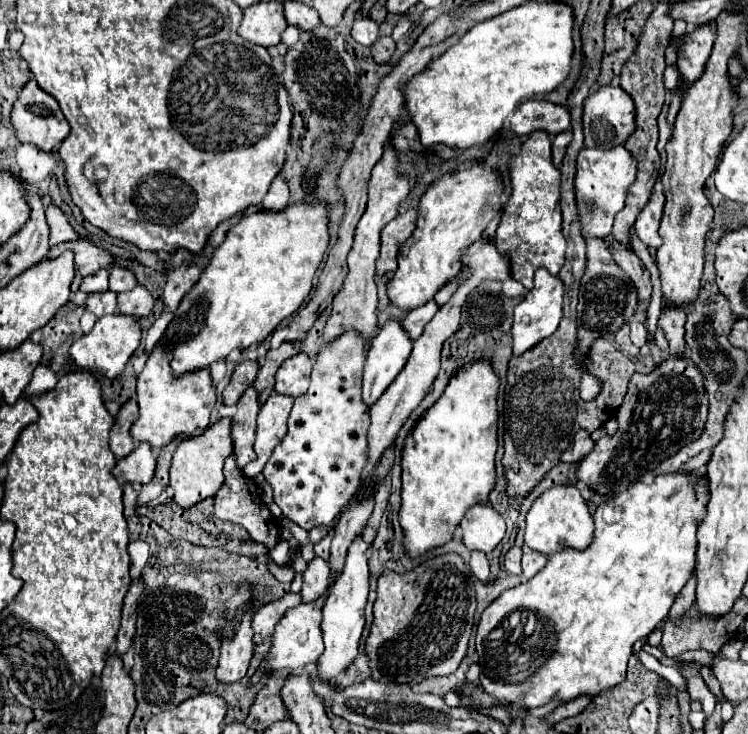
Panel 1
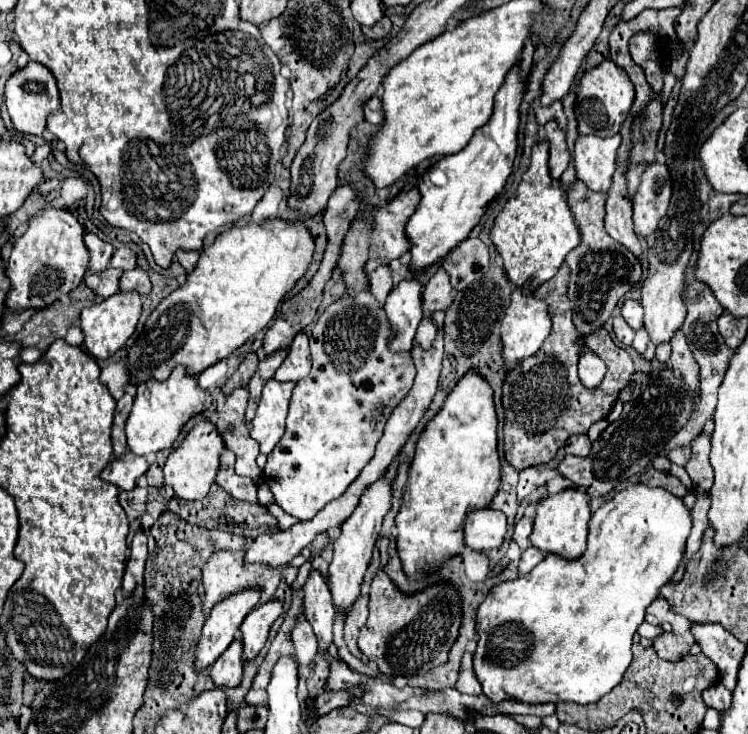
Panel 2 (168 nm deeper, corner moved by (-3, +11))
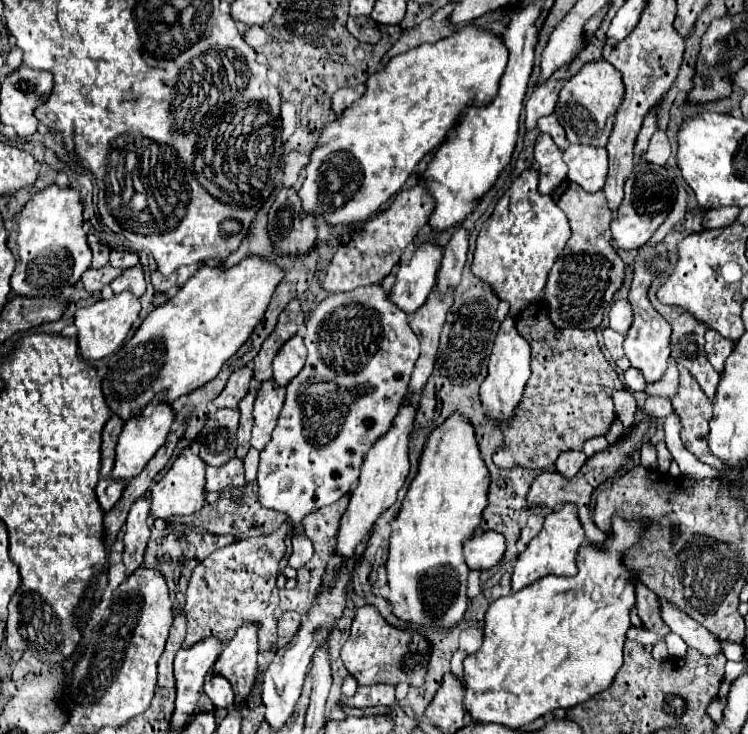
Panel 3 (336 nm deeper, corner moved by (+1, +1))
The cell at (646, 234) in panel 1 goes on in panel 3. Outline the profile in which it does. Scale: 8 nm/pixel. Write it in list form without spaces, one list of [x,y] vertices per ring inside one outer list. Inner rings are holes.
[[[644,160],[636,162],[634,172],[630,174],[630,178],[626,178],[622,206],[618,206],[610,226],[614,246],[620,250],[642,248],[650,240],[650,236],[656,232],[656,228],[666,220],[674,200],[676,200],[676,184],[668,176],[668,170],[664,166],[656,166]]]

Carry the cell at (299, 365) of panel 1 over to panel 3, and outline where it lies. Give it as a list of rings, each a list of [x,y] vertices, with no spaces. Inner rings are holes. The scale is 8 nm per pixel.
[[[300,334],[292,336],[290,340],[284,342],[284,346],[278,350],[272,362],[274,370],[274,380],[278,386],[286,386],[290,378],[294,378],[302,368],[306,360],[306,346]]]

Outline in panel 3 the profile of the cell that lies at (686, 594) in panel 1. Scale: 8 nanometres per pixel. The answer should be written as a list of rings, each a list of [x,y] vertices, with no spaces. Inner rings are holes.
[[[678,366],[678,370],[680,390],[672,400],[672,408],[682,422],[681,440],[698,460],[710,464],[716,470],[722,470],[722,460],[714,458],[708,448],[708,422],[712,418],[712,400],[702,394],[702,388],[698,386],[698,382],[694,382],[694,378],[690,378],[690,372],[686,368]]]

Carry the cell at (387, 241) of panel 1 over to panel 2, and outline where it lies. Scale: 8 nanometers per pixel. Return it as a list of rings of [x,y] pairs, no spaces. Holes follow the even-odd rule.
[[[418,188],[400,192],[396,198],[378,206],[376,212],[376,230],[370,242],[370,258],[366,262],[366,272],[388,264],[408,252],[408,242],[404,236],[404,226],[420,204]]]

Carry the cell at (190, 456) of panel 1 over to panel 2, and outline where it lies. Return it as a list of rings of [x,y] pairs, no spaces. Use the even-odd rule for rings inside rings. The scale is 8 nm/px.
[[[210,420],[198,422],[184,438],[184,442],[174,448],[166,460],[164,466],[164,482],[174,488],[174,494],[182,500],[202,500],[208,492],[210,486],[214,484],[218,464],[220,464],[220,452],[224,452],[224,440],[218,436],[218,428]]]

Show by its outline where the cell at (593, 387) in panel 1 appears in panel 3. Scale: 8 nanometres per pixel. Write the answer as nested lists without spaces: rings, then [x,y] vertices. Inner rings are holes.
[[[570,180],[562,182],[562,186],[558,186],[552,196],[558,208],[562,208],[562,212],[568,216],[572,236],[548,274],[544,302],[550,310],[550,320],[554,326],[596,330],[602,322],[604,308],[612,302],[614,292],[624,280],[624,262],[610,244],[612,212],[606,206],[606,196],[602,190],[598,194],[586,194],[586,190]]]

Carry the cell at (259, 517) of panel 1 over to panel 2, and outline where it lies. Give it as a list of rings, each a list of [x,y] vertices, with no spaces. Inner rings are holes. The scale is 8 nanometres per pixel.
[[[230,450],[222,452],[220,470],[218,470],[218,476],[216,476],[216,484],[222,486],[234,500],[258,504],[256,482],[250,480],[250,478],[246,478],[246,476],[238,476],[234,472],[234,452],[230,452]]]

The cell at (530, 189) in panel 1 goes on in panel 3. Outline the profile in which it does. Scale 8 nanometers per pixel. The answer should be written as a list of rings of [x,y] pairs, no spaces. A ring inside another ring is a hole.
[[[534,170],[522,172],[508,194],[508,208],[488,218],[476,238],[472,274],[488,282],[500,300],[508,300],[510,316],[516,318],[526,306],[542,300],[548,272],[570,238],[570,226],[552,198],[538,192],[538,174]]]

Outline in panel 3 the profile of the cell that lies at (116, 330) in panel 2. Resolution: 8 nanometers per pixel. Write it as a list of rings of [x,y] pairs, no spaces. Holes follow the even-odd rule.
[[[126,290],[122,294],[114,294],[108,300],[98,300],[88,308],[80,308],[74,316],[74,324],[78,328],[78,350],[82,358],[98,360],[98,358],[104,358],[116,352],[122,346],[122,342],[126,340],[134,320],[138,318],[138,312],[140,312],[140,300],[134,298],[134,294]]]

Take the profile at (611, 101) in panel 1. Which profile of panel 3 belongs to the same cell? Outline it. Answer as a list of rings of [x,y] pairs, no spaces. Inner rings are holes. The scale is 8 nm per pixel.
[[[594,60],[580,68],[570,80],[564,82],[556,102],[556,118],[566,130],[566,138],[570,144],[588,144],[588,146],[606,146],[608,136],[612,132],[614,114],[624,96],[624,84],[618,70],[606,60]]]

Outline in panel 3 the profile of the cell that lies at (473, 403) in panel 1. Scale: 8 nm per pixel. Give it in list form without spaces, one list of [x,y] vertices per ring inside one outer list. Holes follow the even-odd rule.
[[[454,414],[430,434],[420,458],[418,474],[408,488],[400,514],[392,522],[390,552],[386,560],[390,586],[388,602],[392,604],[394,616],[402,622],[420,630],[436,628],[438,632],[450,632],[462,622],[470,602],[468,572],[496,566],[506,550],[504,538],[498,532],[472,536],[478,530],[482,512],[488,504],[486,490],[488,468],[480,456],[474,430],[466,418]]]

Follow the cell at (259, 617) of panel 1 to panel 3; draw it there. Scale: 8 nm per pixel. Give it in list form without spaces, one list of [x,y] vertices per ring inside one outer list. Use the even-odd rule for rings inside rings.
[[[248,624],[236,630],[234,638],[224,646],[222,654],[212,666],[212,674],[224,676],[230,680],[236,702],[242,702],[254,684],[254,674],[258,668],[258,640],[256,640],[258,626]]]

